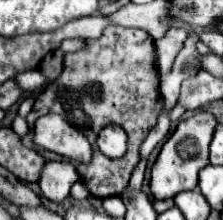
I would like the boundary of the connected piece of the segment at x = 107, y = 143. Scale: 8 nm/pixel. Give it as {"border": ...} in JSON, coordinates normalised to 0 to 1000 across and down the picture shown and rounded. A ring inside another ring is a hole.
{"border":[[[475,568],[448,605],[439,605],[439,641],[430,641],[439,677],[484,714],[484,723],[538,723],[565,695],[565,659],[574,659],[574,623],[547,595],[547,577],[529,568]]]}

